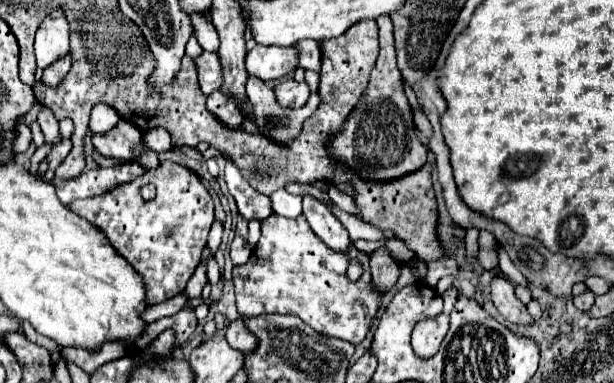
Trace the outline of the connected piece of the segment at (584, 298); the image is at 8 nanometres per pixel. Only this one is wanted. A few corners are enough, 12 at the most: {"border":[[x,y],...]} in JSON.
{"border":[[585,292],[573,298],[575,308],[587,312],[593,306],[595,294]]}

